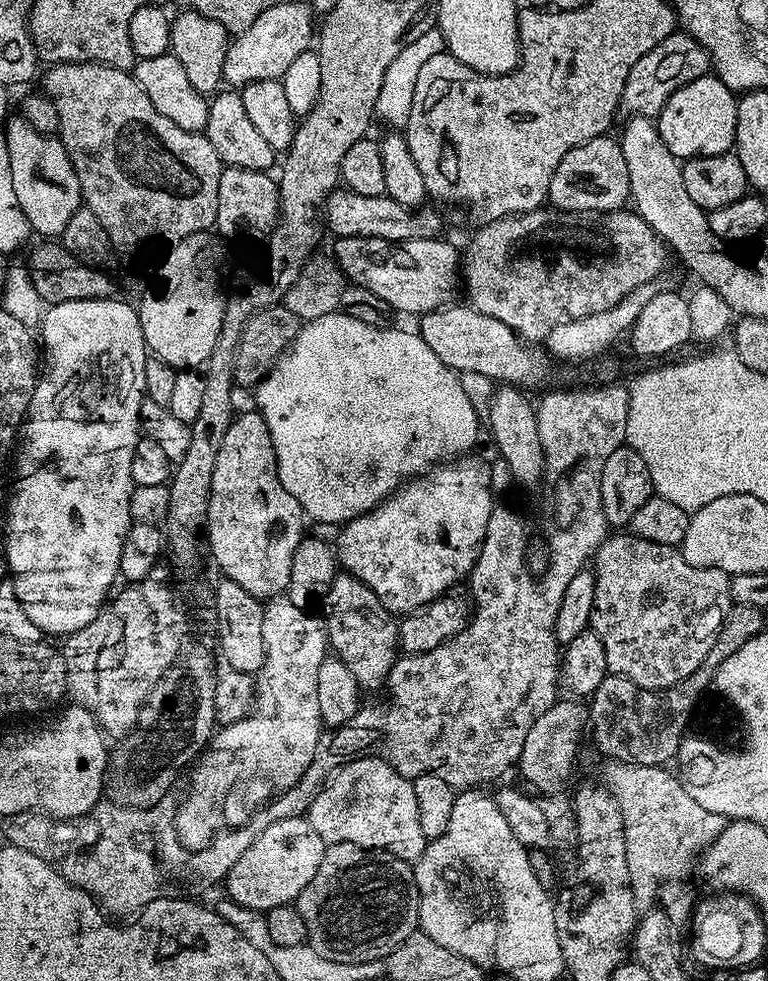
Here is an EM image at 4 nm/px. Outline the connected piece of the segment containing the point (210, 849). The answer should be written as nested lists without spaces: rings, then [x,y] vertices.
[[[169,794],[156,804],[132,808],[112,808],[108,798],[102,798],[94,812],[100,824],[98,842],[93,848],[70,854],[62,861],[66,879],[79,888],[88,888],[90,884],[90,891],[97,898],[108,895],[112,900],[103,901],[102,908],[113,917],[139,914],[144,911],[145,902],[154,900],[200,898],[215,884],[223,885],[234,862],[256,841],[256,832],[262,834],[266,829],[260,828],[260,820],[256,820],[256,828],[236,826],[213,836],[212,843],[201,852],[190,852],[180,844],[176,829],[178,800],[174,797]]]

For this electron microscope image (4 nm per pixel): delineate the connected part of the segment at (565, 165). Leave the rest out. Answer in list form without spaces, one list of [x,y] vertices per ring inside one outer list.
[[[605,134],[598,138],[590,138],[590,142],[582,142],[562,162],[558,162],[558,170],[554,170],[554,178],[550,178],[550,190],[547,203],[553,209],[562,212],[619,212],[630,200],[630,178],[626,170],[626,158],[620,149],[619,139]]]

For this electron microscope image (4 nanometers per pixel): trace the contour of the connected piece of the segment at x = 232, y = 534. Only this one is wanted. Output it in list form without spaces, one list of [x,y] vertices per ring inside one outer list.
[[[251,411],[241,416],[239,413],[233,419],[218,450],[208,499],[206,536],[208,532],[208,548],[217,566],[224,571],[221,573],[227,579],[238,582],[238,586],[242,586],[242,590],[246,590],[246,594],[255,600],[267,602],[288,591],[291,559],[294,558],[298,542],[306,535],[306,517],[302,506],[298,506],[298,498],[294,498],[294,494],[290,494],[290,490],[286,490],[278,478],[274,442],[266,422],[259,411]]]

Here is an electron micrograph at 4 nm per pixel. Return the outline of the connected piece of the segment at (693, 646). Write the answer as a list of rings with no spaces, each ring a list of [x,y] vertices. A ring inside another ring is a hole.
[[[609,534],[592,556],[590,568],[596,573],[596,581],[588,623],[602,642],[611,675],[624,676],[643,688],[669,688],[702,666],[702,658],[716,645],[716,636],[733,605],[728,573],[717,568],[690,566],[679,547],[646,542],[646,538],[631,534]]]

